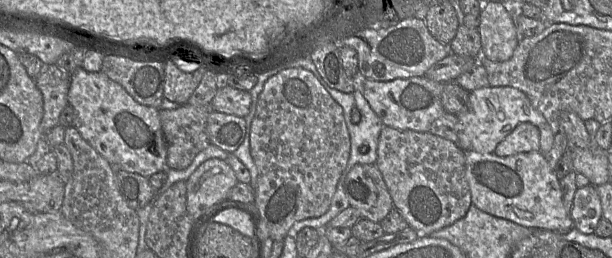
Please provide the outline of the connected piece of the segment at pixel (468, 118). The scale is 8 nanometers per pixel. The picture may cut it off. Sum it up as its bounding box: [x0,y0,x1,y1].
[456,86,555,154]

